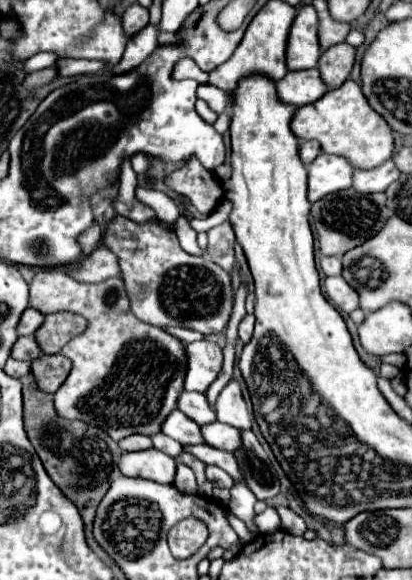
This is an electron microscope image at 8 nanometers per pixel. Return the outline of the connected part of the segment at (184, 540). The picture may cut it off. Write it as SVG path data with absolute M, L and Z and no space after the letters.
M187 518L177 522L169 530L169 548L175 558L189 558L193 552L201 548L201 544L207 540L207 526L199 522L197 518Z

